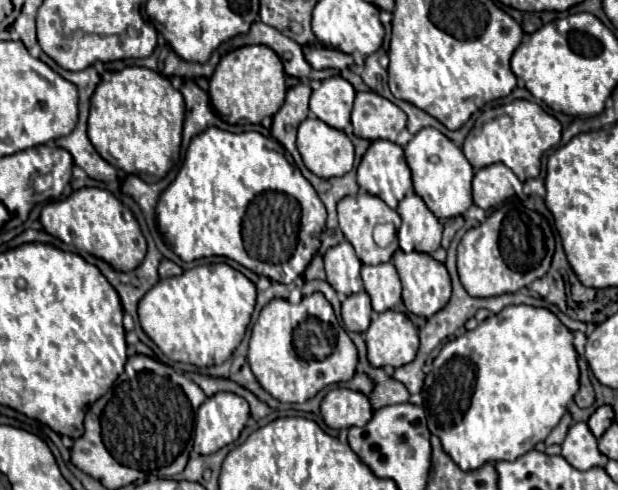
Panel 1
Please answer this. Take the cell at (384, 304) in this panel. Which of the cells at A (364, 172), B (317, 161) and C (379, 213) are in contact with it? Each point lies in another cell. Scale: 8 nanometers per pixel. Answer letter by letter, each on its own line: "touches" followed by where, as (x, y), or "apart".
A: apart
B: apart
C: touches (377, 263)

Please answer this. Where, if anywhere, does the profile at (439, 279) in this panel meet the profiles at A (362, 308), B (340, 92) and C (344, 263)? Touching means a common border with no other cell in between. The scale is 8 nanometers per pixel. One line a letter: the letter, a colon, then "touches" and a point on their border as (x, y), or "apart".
A: apart
B: apart
C: apart

